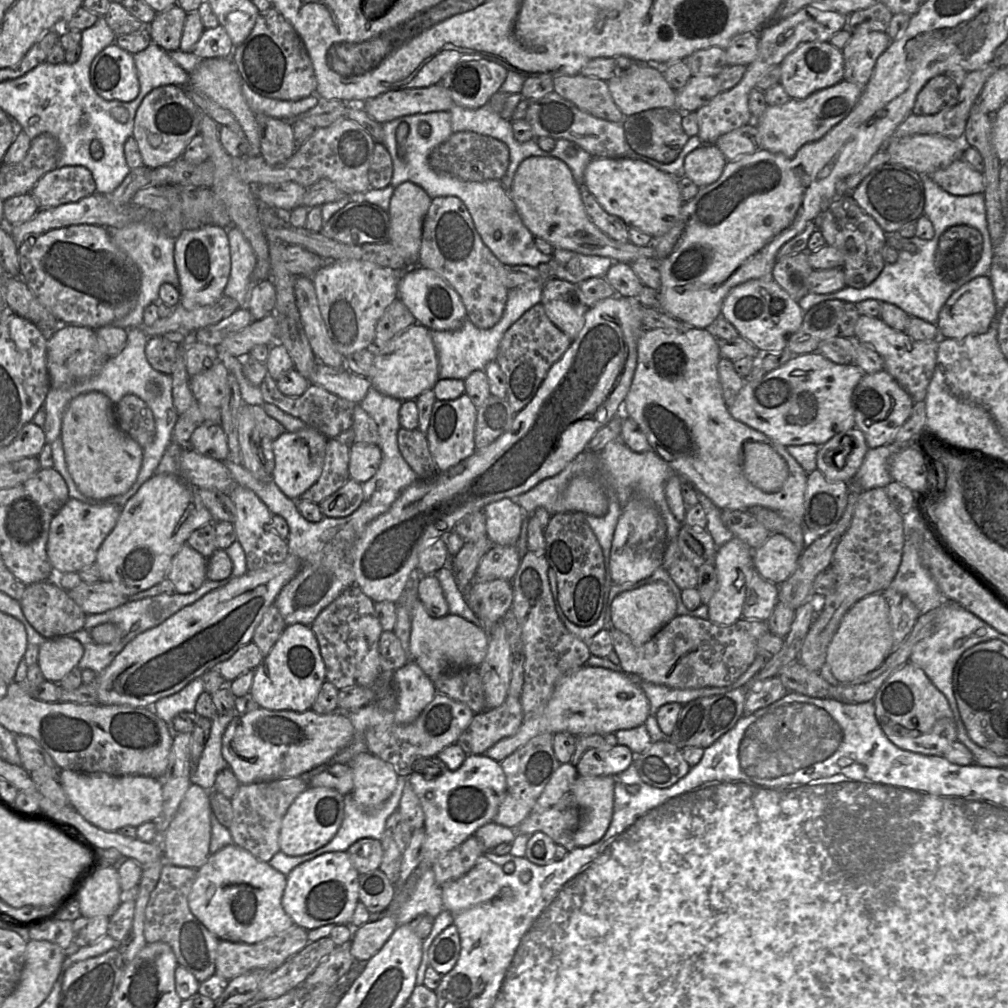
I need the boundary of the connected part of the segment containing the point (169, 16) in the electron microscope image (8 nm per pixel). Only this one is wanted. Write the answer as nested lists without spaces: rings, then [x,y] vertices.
[[[175,4],[163,12],[156,13],[149,25],[152,43],[167,52],[180,49],[187,12]]]

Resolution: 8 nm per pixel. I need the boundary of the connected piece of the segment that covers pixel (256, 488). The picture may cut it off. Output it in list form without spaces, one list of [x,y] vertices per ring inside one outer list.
[[[374,387],[368,390],[364,399],[359,403],[378,425],[378,446],[382,453],[382,460],[376,474],[362,484],[364,493],[362,504],[347,517],[324,516],[319,522],[309,522],[298,511],[297,500],[287,497],[273,480],[268,482],[258,480],[241,463],[231,460],[230,450],[229,457],[223,461],[236,485],[252,490],[273,515],[283,517],[289,526],[289,536],[286,539],[289,554],[298,557],[302,562],[302,567],[281,589],[274,601],[286,625],[299,623],[310,626],[324,608],[345,589],[355,585],[353,557],[358,538],[372,520],[389,510],[406,487],[419,480],[398,447],[397,434],[401,428],[399,423],[401,403],[401,400],[386,396]]]

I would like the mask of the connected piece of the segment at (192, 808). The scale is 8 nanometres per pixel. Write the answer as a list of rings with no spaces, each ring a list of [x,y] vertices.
[[[191,784],[164,834],[165,863],[193,869],[198,869],[206,863],[210,855],[211,812],[208,791],[197,784]]]

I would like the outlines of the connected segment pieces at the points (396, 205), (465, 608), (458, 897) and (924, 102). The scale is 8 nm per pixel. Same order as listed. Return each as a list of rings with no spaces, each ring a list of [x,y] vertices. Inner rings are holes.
[[[412,182],[394,188],[388,209],[389,242],[411,261],[418,261],[423,221],[431,201],[425,190]]]
[[[450,563],[434,573],[437,574],[436,576],[448,603],[449,614],[460,616],[476,625],[481,625],[480,619],[470,608],[463,594],[463,589],[457,584],[453,571],[449,565]]]
[[[482,855],[478,858],[474,867],[465,875],[456,880],[451,880],[444,883],[441,886],[444,910],[434,918],[431,932],[423,940],[422,958],[416,975],[416,985],[421,985],[424,982],[425,972],[429,966],[428,950],[430,945],[437,935],[439,935],[448,926],[453,924],[455,914],[473,905],[487,902],[494,898],[501,898],[501,896],[495,897],[495,894],[500,889],[501,891],[499,893],[503,893],[502,888],[511,888],[512,891],[517,892],[518,888],[521,887],[521,882],[522,881],[519,875],[513,876],[513,874],[505,874],[503,869],[490,863],[488,858],[485,855]]]
[[[944,74],[931,78],[918,93],[912,113],[932,115],[955,103],[959,87]]]

